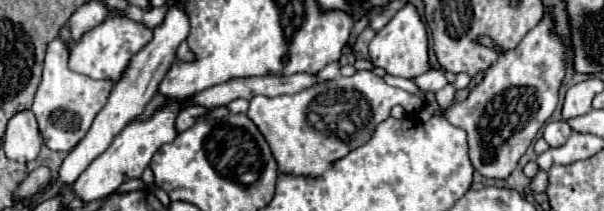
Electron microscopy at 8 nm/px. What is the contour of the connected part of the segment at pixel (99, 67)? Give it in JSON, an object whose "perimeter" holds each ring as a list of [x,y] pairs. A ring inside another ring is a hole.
{"perimeter":[[[107,17],[93,31],[85,33],[81,37],[81,41],[71,43],[69,67],[75,73],[87,75],[91,79],[113,79],[113,81],[117,81],[121,77],[121,71],[127,67],[131,55],[135,55],[139,49],[143,49],[151,41],[151,37],[153,37],[153,31],[141,23],[135,23],[131,19],[125,19],[125,17]]]}

